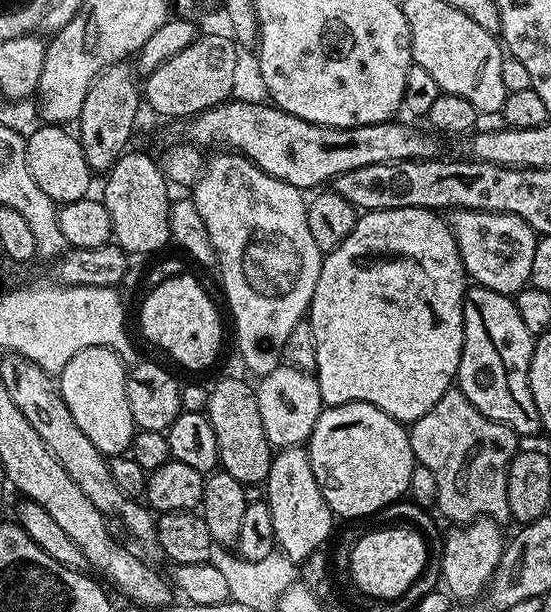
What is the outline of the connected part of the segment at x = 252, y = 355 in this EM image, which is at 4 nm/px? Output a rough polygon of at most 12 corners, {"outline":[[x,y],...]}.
{"outline":[[233,151],[192,187],[248,372],[307,316],[303,190]]}

